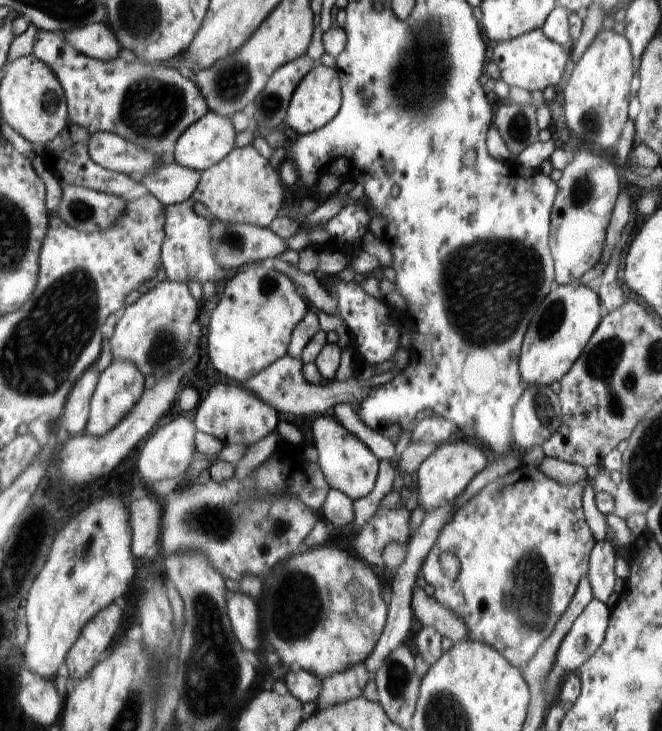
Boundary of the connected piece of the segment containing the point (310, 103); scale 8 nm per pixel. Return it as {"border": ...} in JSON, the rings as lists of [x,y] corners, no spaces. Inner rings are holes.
{"border":[[[317,62],[312,70],[296,86],[290,101],[289,116],[286,124],[291,126],[298,135],[308,134],[325,127],[338,114],[342,100],[340,80],[336,70]]]}

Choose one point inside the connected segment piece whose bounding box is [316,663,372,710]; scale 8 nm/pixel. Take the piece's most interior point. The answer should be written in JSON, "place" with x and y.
{"place":[344,686]}

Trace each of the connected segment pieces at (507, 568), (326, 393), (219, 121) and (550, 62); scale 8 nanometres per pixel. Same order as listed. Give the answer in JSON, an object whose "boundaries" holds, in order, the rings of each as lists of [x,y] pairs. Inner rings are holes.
{"boundaries":[[[[522,463],[514,471],[498,477],[496,480],[490,482],[488,486],[484,486],[474,498],[470,498],[462,508],[458,508],[454,512],[454,518],[440,529],[438,538],[434,542],[434,546],[432,546],[432,550],[430,550],[428,556],[426,556],[426,560],[424,560],[424,564],[421,566],[424,580],[434,588],[433,597],[444,608],[454,612],[456,618],[460,618],[464,622],[468,639],[489,644],[492,648],[497,649],[516,668],[522,668],[524,670],[526,664],[537,655],[537,652],[541,650],[546,640],[553,635],[554,628],[557,627],[560,616],[564,614],[572,600],[572,596],[576,592],[578,582],[584,576],[587,576],[589,572],[591,554],[597,544],[594,544],[595,536],[592,536],[593,532],[588,530],[589,524],[587,520],[584,520],[585,512],[582,512],[582,492],[585,492],[584,484],[587,481],[582,480],[580,484],[578,482],[576,484],[560,484],[560,482],[544,476],[540,472],[539,467]],[[444,553],[453,554],[460,562],[460,570],[455,578],[447,576],[441,568],[439,557]]],[[[289,354],[278,359],[276,363],[270,364],[264,371],[258,372],[252,379],[246,380],[243,387],[256,394],[262,402],[266,402],[276,412],[294,414],[294,416],[320,416],[326,415],[326,410],[334,408],[339,404],[362,404],[368,398],[371,386],[364,384],[358,378],[339,381],[337,378],[328,381],[325,385],[313,385],[306,382],[302,374],[301,360],[290,358]]],[[[208,112],[185,132],[172,158],[188,168],[208,171],[232,152],[234,142],[236,130],[230,119]]],[[[542,29],[527,32],[508,42],[492,45],[491,61],[500,68],[500,79],[509,87],[518,86],[528,92],[534,90],[542,92],[548,86],[557,87],[558,82],[562,80],[566,60],[568,60],[568,54],[564,52],[564,48],[558,46],[557,41],[550,40]]]]}

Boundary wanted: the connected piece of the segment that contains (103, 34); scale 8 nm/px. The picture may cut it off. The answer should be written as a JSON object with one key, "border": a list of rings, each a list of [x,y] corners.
{"border":[[[88,24],[86,28],[74,28],[64,34],[78,52],[98,60],[120,59],[119,54],[124,48],[114,30],[105,24]]]}

